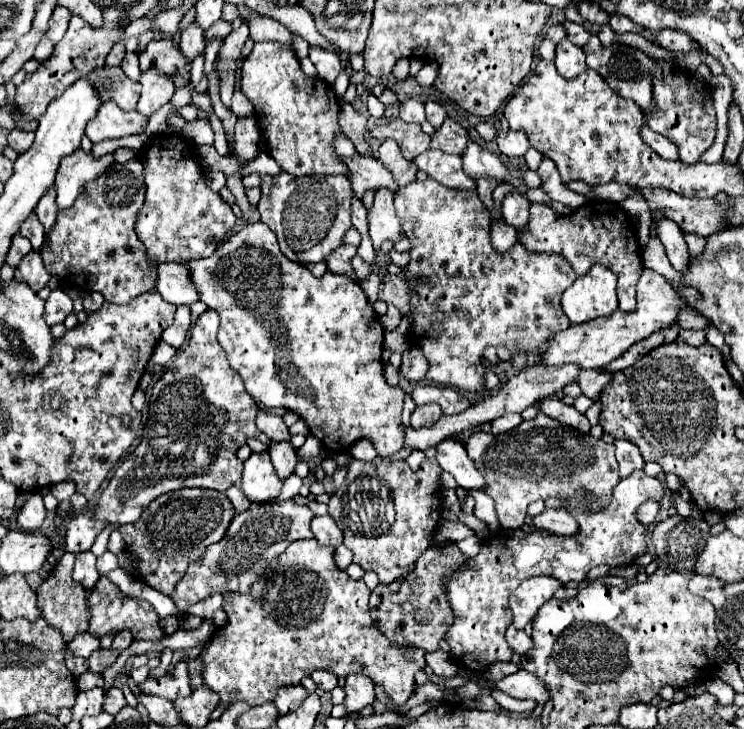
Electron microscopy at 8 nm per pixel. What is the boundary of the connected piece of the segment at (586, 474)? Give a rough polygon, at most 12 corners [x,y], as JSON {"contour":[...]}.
{"contour":[[541,412],[465,448],[501,526],[621,480],[613,444]]}

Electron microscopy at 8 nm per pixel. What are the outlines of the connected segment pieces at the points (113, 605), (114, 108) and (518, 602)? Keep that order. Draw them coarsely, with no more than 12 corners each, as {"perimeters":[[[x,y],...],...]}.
{"perimeters":[[[103,576],[89,596],[88,632],[125,628],[135,640],[161,642],[159,616],[145,600],[107,598]],[[105,102],[87,124],[97,144],[137,134],[147,116]],[[533,576],[509,598],[511,624],[523,630],[561,582]]]}

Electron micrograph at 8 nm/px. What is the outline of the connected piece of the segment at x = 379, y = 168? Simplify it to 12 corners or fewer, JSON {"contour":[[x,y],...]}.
{"contour":[[373,156],[343,158],[355,196],[365,190],[397,192],[391,170]]}

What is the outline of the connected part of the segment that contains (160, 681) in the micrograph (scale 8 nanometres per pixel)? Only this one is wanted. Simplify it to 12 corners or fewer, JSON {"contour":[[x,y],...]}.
{"contour":[[181,658],[173,674],[147,678],[139,688],[167,700],[191,696],[187,662]]}

